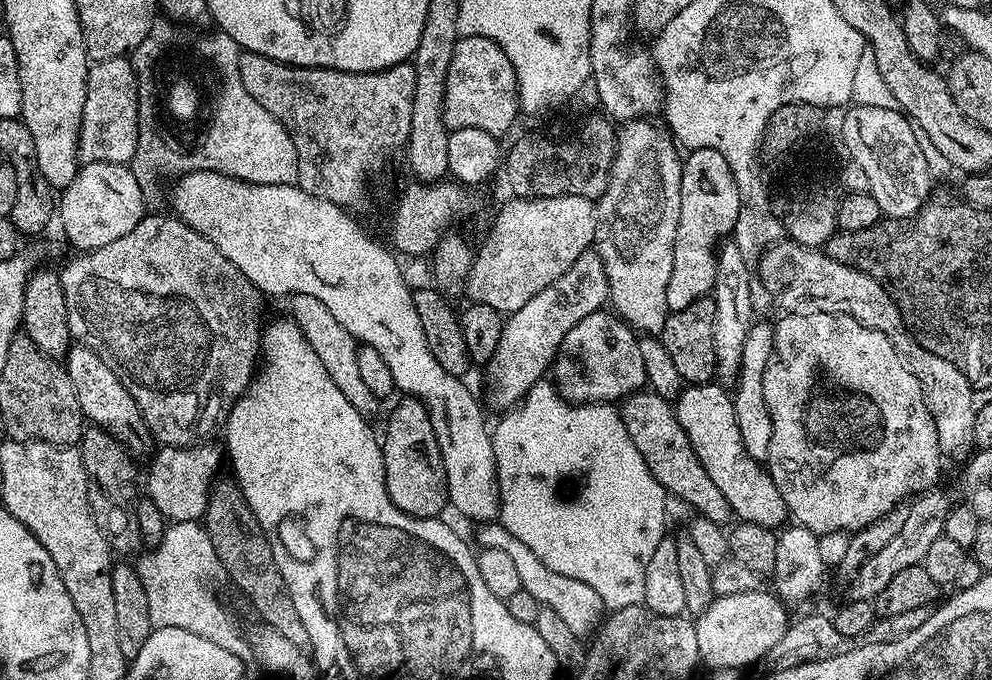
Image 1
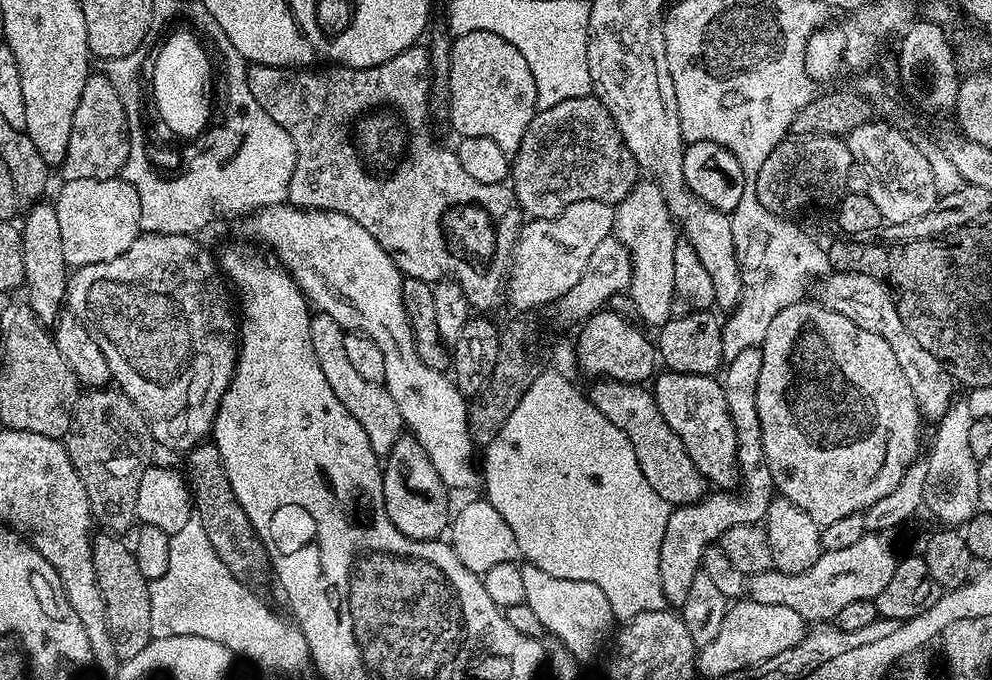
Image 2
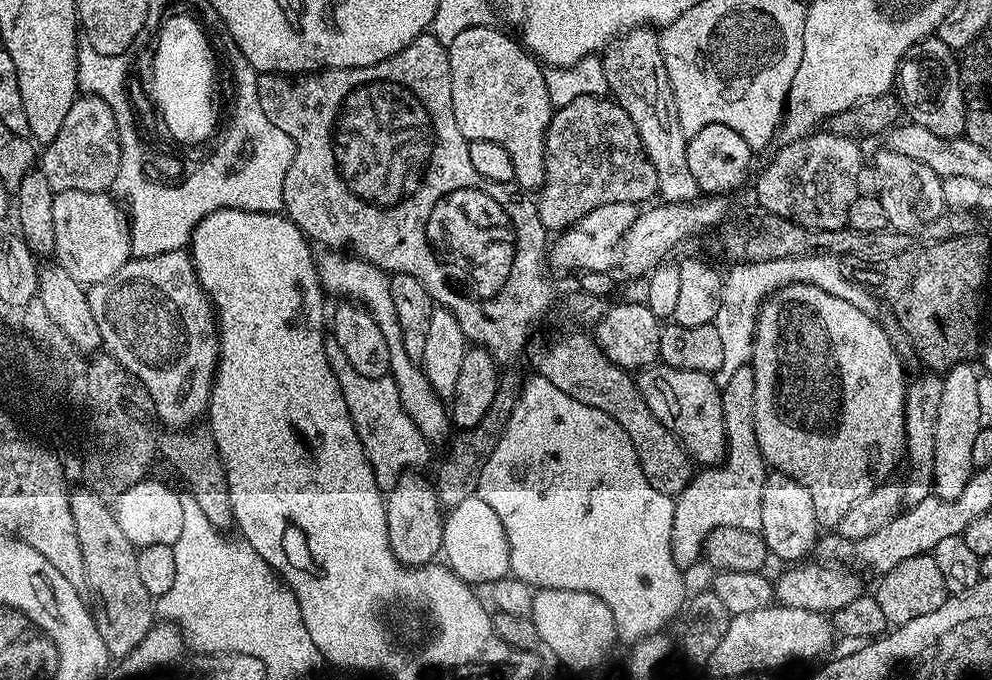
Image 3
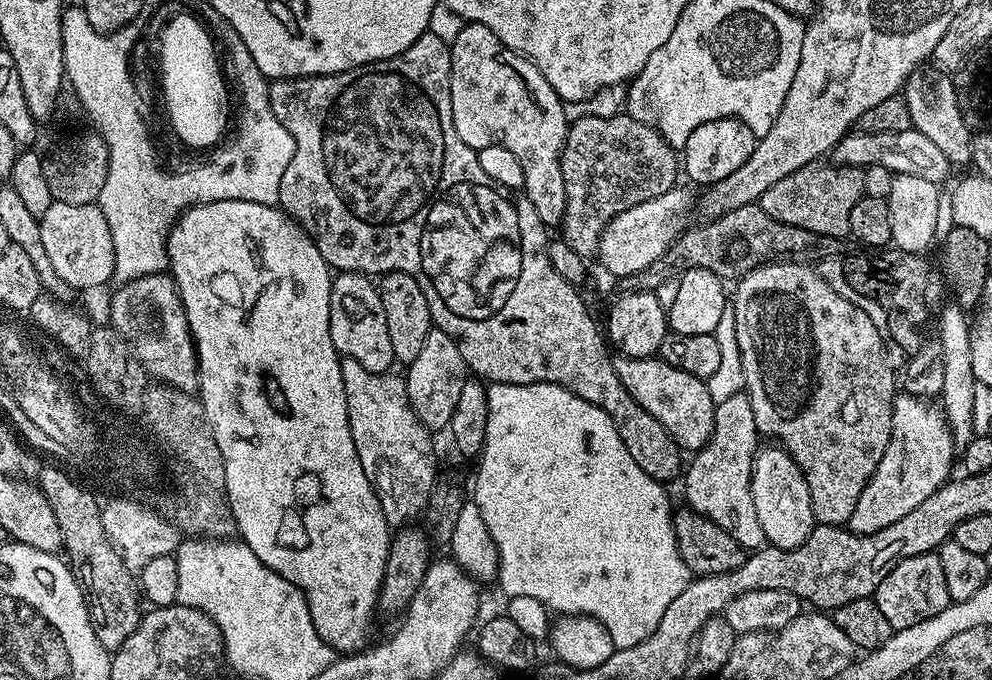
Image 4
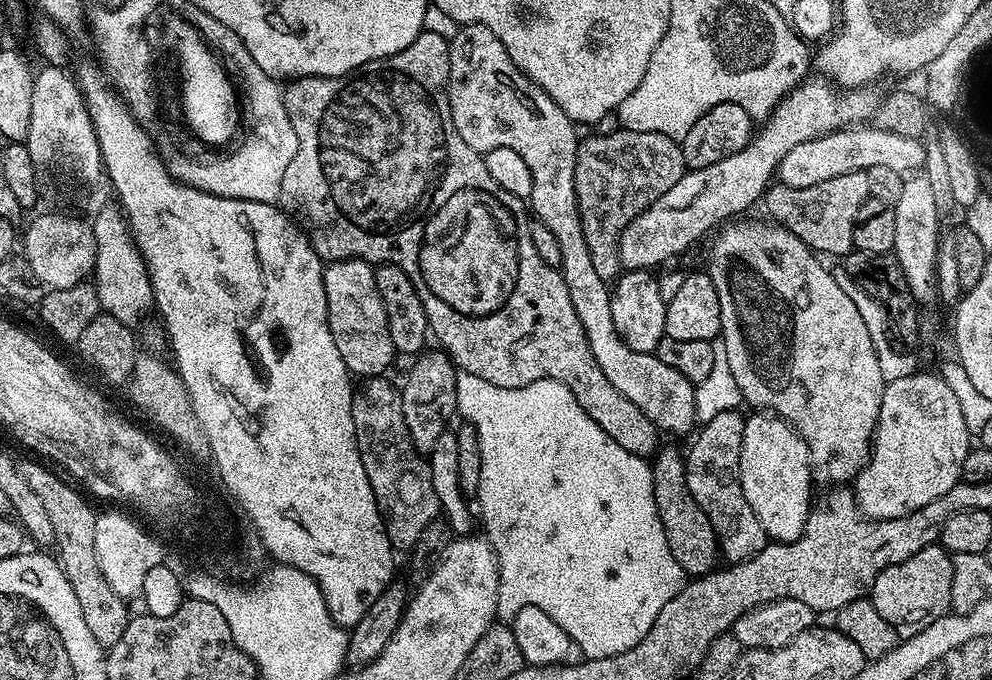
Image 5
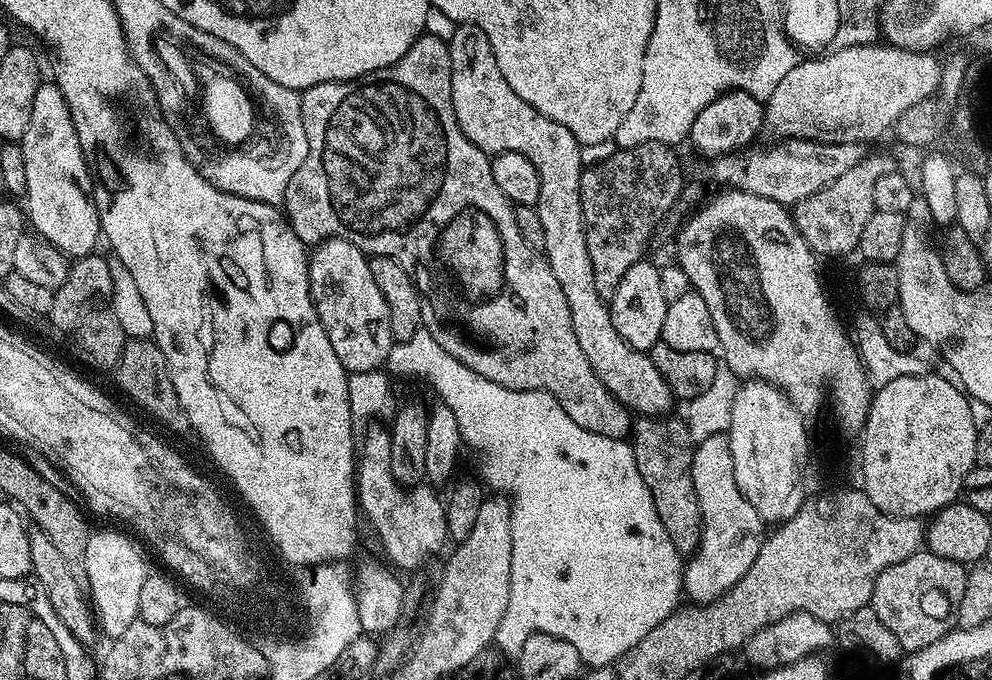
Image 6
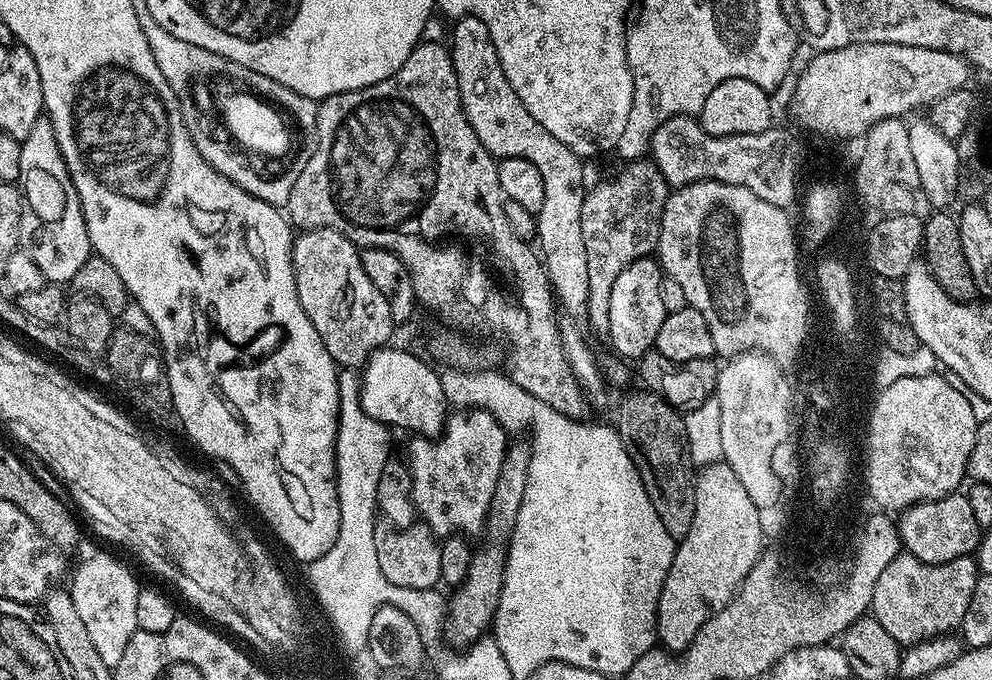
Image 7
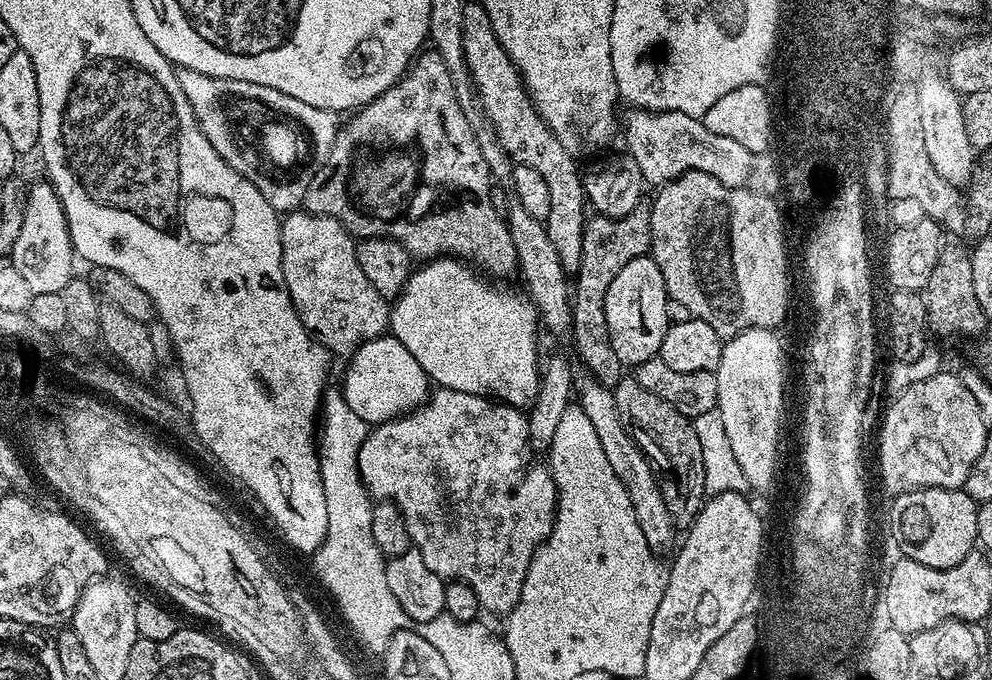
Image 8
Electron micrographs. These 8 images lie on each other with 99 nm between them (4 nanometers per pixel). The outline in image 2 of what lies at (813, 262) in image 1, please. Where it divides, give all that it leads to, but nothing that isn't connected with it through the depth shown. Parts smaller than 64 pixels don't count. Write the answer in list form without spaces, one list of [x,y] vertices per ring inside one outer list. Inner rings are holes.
[[[837,272],[823,277],[819,281],[820,289],[817,290],[815,299],[824,308],[842,314],[842,318],[850,318],[862,330],[870,330],[882,338],[886,338],[890,350],[898,357],[898,366],[902,366],[902,374],[906,374],[906,382],[914,390],[914,398],[920,407],[921,417],[925,421],[937,422],[951,407],[955,392],[958,391],[948,368],[930,350],[925,350],[915,338],[902,326],[902,318],[898,314],[896,298],[891,288],[884,281],[867,276],[861,272]]]

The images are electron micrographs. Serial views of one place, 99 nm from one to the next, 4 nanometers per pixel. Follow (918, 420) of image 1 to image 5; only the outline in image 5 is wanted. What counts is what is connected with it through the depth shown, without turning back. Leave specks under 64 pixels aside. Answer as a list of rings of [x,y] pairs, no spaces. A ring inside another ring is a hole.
[[[736,218],[725,223],[711,237],[712,249],[709,250],[708,265],[706,271],[714,286],[718,290],[718,302],[722,306],[722,326],[720,336],[722,343],[726,346],[726,362],[730,362],[730,370],[734,373],[734,382],[738,382],[743,403],[753,404],[753,409],[763,410],[773,416],[779,416],[787,424],[795,428],[799,436],[806,442],[808,457],[812,463],[812,479],[817,485],[828,484],[827,486],[844,486],[855,481],[856,476],[861,472],[872,455],[872,445],[876,434],[876,423],[882,406],[882,394],[886,381],[882,376],[881,367],[875,354],[874,342],[870,338],[869,321],[864,321],[860,313],[860,304],[846,294],[843,284],[837,282],[835,275],[827,272],[819,264],[817,253],[797,238],[790,230],[782,225],[763,220],[744,220],[748,218]]]

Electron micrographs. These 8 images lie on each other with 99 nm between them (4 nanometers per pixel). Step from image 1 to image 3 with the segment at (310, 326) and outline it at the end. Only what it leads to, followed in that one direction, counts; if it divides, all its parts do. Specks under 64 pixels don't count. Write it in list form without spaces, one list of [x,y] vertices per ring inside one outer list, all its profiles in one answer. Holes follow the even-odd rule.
[[[327,335],[324,339],[326,346],[326,360],[330,363],[335,378],[342,390],[342,396],[346,401],[347,412],[351,416],[352,424],[355,426],[359,440],[362,442],[364,453],[367,460],[374,470],[375,482],[382,490],[389,490],[396,484],[398,478],[407,471],[423,469],[423,465],[430,458],[430,444],[414,425],[413,419],[410,418],[402,406],[401,395],[398,394],[397,384],[391,376],[383,376],[382,378],[370,379],[364,374],[359,374],[358,370],[350,363],[350,358],[343,353],[342,346],[338,344],[338,340],[332,335]]]

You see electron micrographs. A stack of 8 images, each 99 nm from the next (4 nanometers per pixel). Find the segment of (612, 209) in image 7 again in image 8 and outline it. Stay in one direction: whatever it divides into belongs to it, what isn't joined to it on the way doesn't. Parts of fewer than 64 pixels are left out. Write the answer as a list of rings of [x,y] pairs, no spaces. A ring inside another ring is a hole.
[[[629,210],[619,218],[605,214],[596,214],[587,221],[584,230],[584,257],[580,263],[578,279],[580,279],[580,301],[576,300],[572,307],[572,323],[576,334],[576,350],[582,354],[585,362],[596,374],[600,382],[615,382],[621,379],[622,365],[614,354],[612,342],[608,339],[608,323],[604,299],[610,290],[610,282],[618,278],[622,266],[639,256],[649,255],[653,247],[651,223],[640,224],[640,216],[636,210]]]

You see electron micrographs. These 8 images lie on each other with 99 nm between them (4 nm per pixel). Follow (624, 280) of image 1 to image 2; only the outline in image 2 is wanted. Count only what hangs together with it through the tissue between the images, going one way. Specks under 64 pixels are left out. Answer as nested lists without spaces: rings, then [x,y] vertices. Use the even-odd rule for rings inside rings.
[[[644,179],[636,183],[630,194],[626,194],[626,198],[615,205],[612,231],[632,256],[632,304],[646,323],[653,324],[653,329],[659,330],[673,317],[674,246],[678,243],[678,232],[662,190],[651,179]]]

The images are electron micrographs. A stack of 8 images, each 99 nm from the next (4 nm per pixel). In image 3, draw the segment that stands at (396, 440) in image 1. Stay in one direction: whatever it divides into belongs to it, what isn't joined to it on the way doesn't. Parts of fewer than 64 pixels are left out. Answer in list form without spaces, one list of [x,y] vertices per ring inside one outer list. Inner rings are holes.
[[[411,470],[400,476],[387,491],[384,502],[388,545],[396,559],[417,569],[421,564],[431,564],[441,555],[444,547],[445,513],[440,506],[433,481],[419,471]]]

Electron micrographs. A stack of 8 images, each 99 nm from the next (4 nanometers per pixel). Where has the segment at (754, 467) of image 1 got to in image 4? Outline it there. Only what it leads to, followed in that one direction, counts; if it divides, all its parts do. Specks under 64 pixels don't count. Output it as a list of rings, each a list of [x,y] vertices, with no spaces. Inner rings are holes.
[[[617,355],[614,359],[614,370],[618,378],[622,378],[622,386],[643,406],[664,429],[671,434],[674,442],[681,449],[695,454],[710,438],[714,430],[714,410],[716,404],[710,398],[710,390],[705,381],[694,378],[694,374],[686,374],[686,370],[678,370],[659,358],[639,360],[629,356]]]

